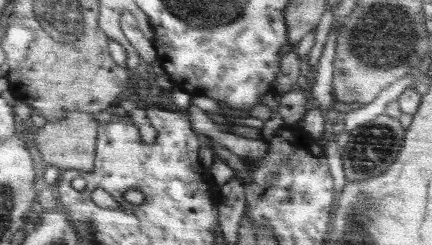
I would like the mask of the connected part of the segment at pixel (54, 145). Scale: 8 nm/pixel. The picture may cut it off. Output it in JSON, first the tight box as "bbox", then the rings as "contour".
{"bbox":[30,111,99,172],"contour":[[[73,111],[66,119],[55,123],[48,122],[31,134],[30,140],[34,140],[34,145],[41,151],[45,163],[58,167],[61,172],[73,169],[92,172],[98,158],[99,124],[96,113]]]}

